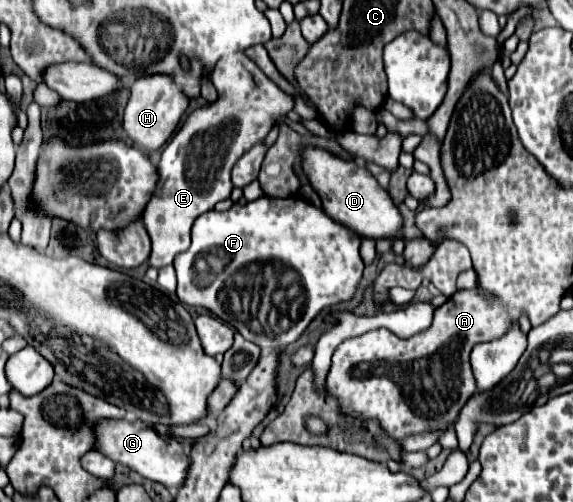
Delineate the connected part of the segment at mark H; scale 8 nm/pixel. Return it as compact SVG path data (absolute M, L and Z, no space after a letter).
M165 74L141 76L131 86L131 98L125 108L123 128L127 136L135 142L135 148L145 152L147 156L153 156L173 134L187 106L189 106L187 94L183 94L183 88L175 82L173 76L165 76Z

